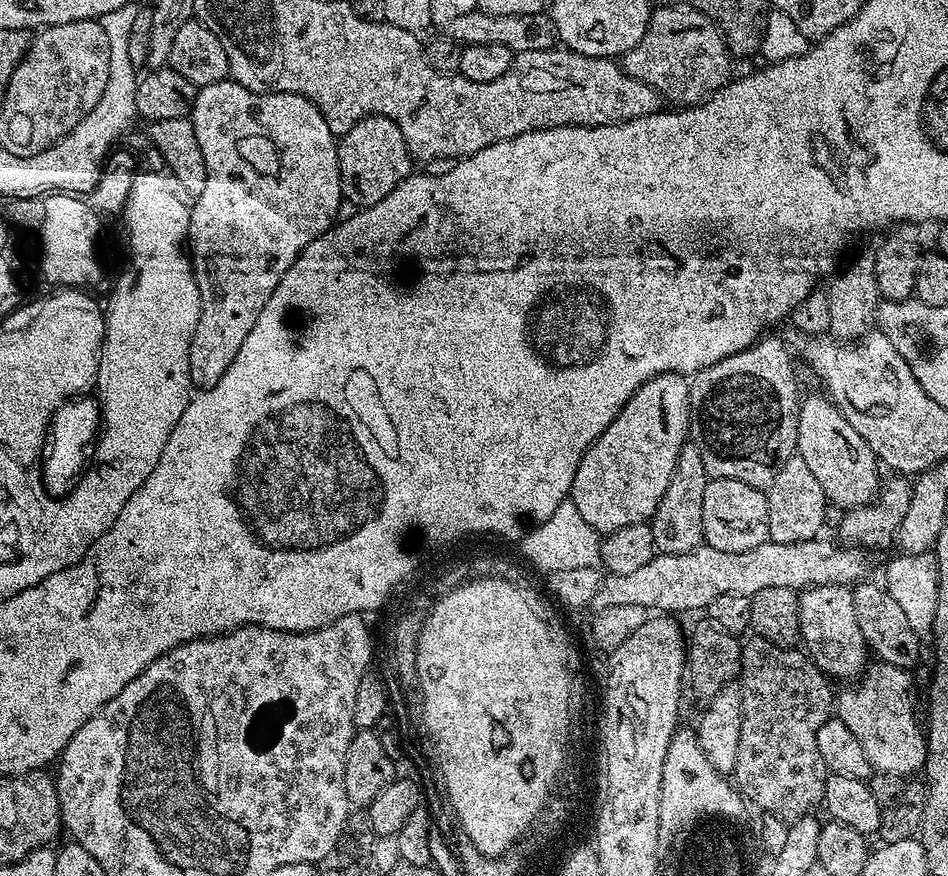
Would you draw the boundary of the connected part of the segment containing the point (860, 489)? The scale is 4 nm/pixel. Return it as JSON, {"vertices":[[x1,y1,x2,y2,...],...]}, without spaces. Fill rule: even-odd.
{"vertices":[[805,395,801,399,796,455,800,456,802,462,806,462,806,466,814,473,814,479,822,486,822,494,831,507,833,504,834,507,840,508,839,510,847,510,869,504,871,500,876,499,876,493,882,483,877,458,870,450,870,446,866,446,866,442,862,442,862,434,858,434,858,430,854,430,854,426,850,426,850,422,846,422,844,415,827,395]]}

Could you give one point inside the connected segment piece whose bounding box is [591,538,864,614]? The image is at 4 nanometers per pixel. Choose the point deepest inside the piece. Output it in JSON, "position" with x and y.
{"position":[671,583]}

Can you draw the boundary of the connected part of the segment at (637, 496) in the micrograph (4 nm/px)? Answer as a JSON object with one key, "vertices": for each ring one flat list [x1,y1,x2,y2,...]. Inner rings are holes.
{"vertices":[[667,372,647,380,629,398,626,406,622,406,614,422,610,422,610,426,606,426,606,430,592,443,592,447,584,452,574,474,570,501,594,531,607,534,622,530,622,526,646,524,651,521,658,502,662,502,662,494,666,494,666,486,670,486,678,454,690,436,688,386,689,381,678,372]]}

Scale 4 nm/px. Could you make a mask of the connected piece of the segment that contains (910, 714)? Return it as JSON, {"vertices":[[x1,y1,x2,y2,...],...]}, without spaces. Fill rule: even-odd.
{"vertices":[[876,662,859,677,860,685,853,692,844,692,841,696,839,693,838,696,838,708,840,704,838,719,846,722,846,726,850,726,850,730,854,734,854,738,858,738,858,742,862,742,862,750,866,750,866,756,870,758,873,769,877,772,889,771,903,778,907,777,908,772,914,771,915,768,916,771,923,769,928,749,921,721,920,724,916,721,916,712,912,709,912,680,908,676,911,675,905,669]]}

